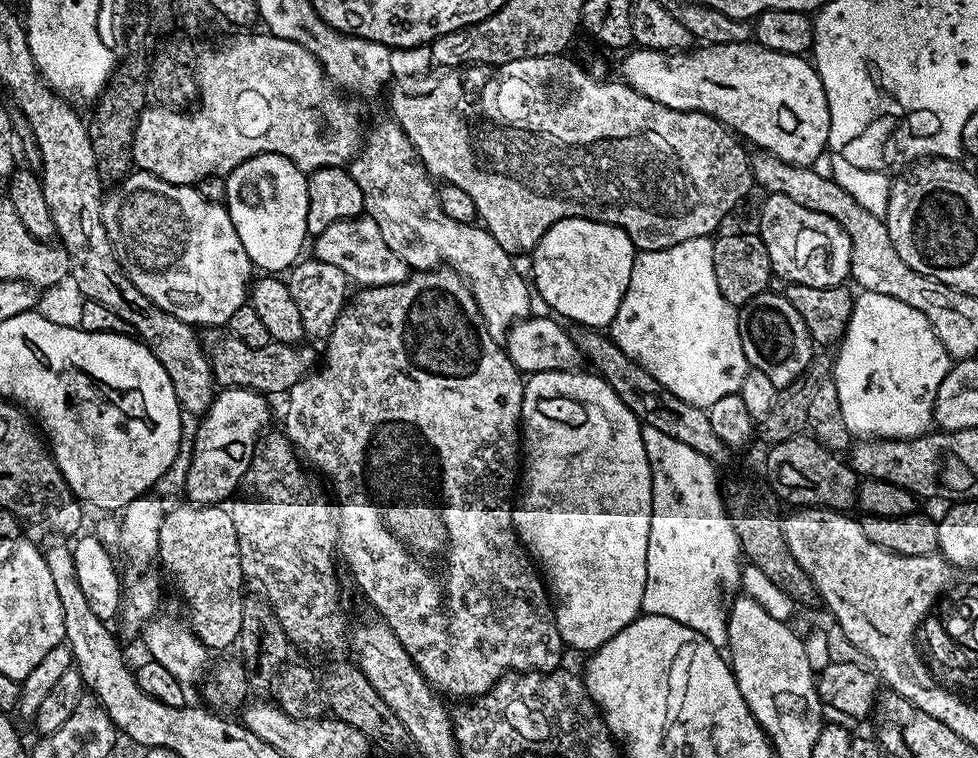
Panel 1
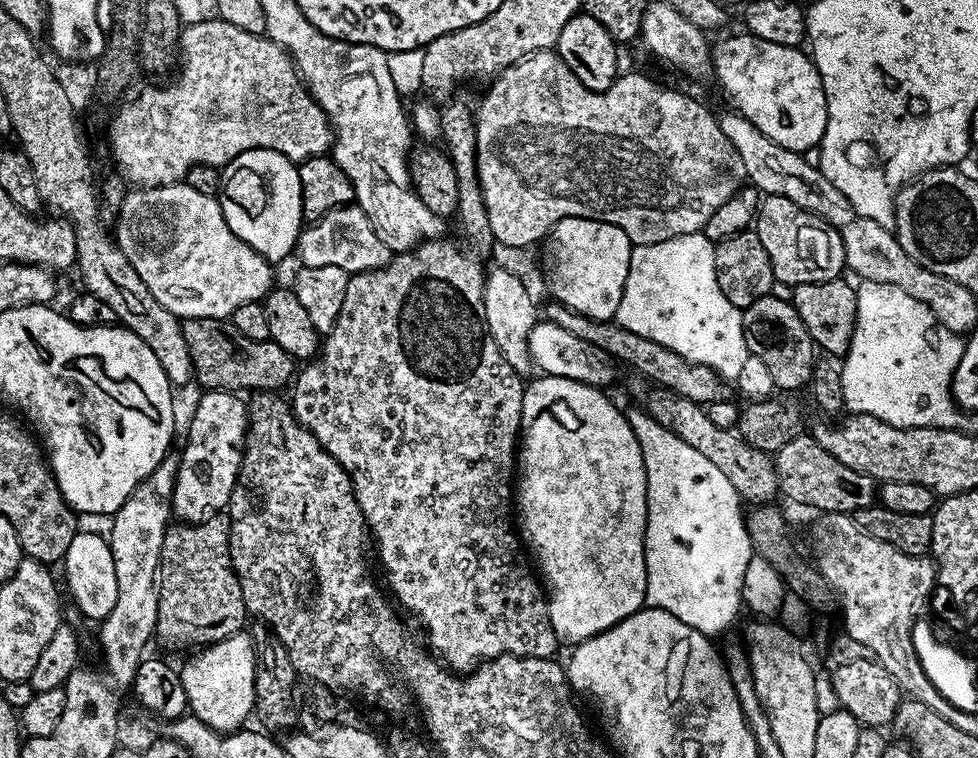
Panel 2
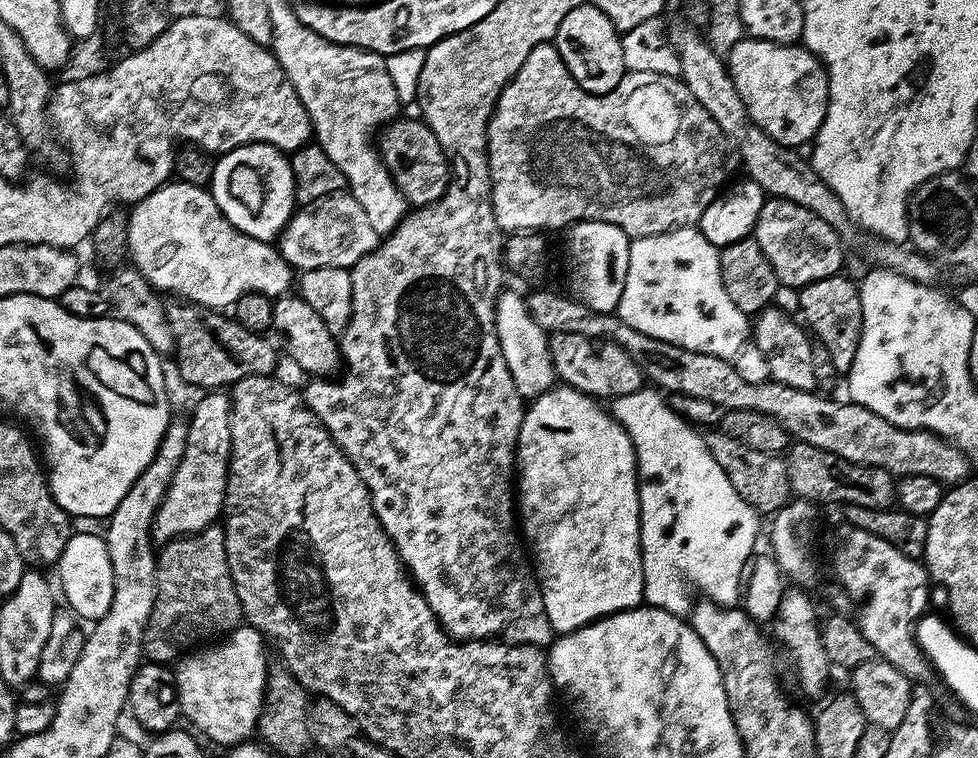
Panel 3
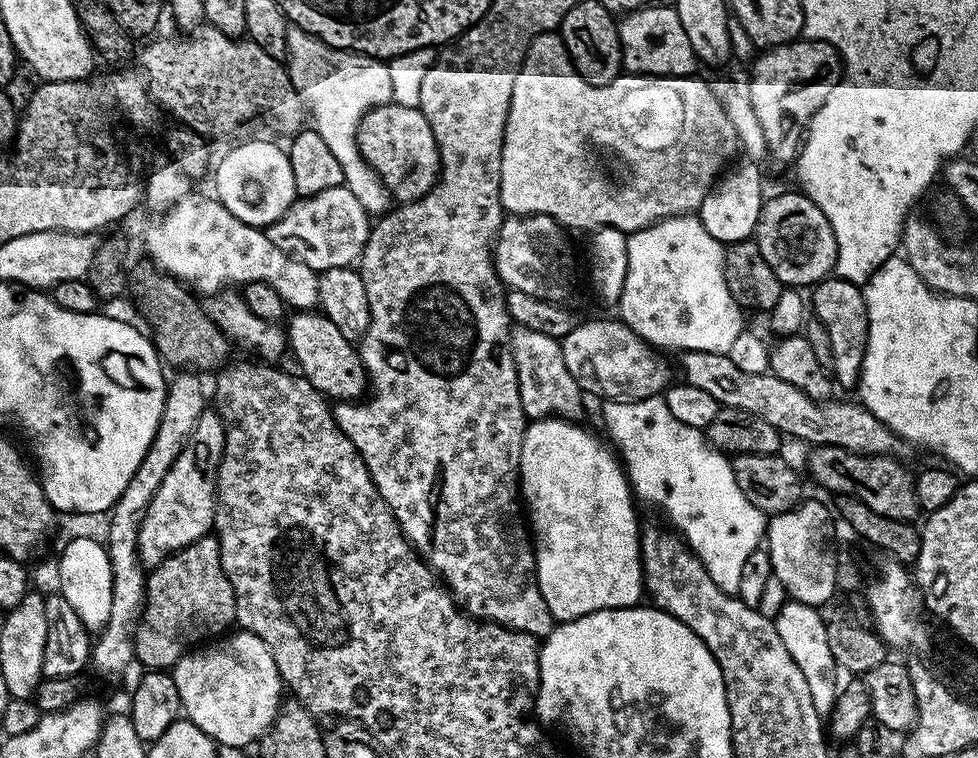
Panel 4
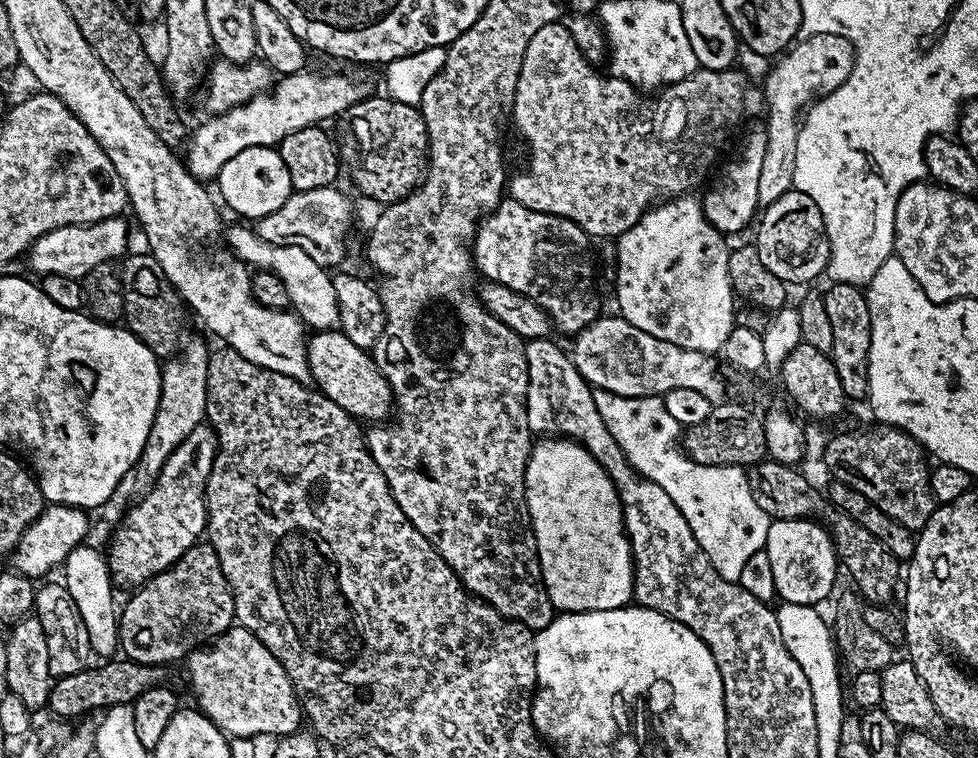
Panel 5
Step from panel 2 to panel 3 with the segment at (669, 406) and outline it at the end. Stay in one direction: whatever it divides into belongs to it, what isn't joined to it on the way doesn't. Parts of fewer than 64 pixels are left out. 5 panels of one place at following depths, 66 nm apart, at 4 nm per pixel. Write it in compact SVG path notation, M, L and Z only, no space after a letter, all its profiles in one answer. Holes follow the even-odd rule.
M719 430L705 431L703 437L714 462L718 462L726 478L730 478L730 486L734 486L734 490L738 490L738 494L742 494L744 501L755 508L757 513L775 514L788 503L793 491L788 477L788 461L783 455L750 450L750 446L730 438Z

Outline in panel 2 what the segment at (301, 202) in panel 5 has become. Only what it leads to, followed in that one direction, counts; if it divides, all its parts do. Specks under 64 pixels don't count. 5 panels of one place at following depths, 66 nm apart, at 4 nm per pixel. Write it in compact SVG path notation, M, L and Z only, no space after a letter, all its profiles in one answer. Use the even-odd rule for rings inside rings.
M355 203L345 204L343 208L330 210L318 220L301 227L296 240L295 255L300 255L300 264L310 266L338 266L347 272L369 272L388 265L390 253L385 244L374 234L370 218Z

